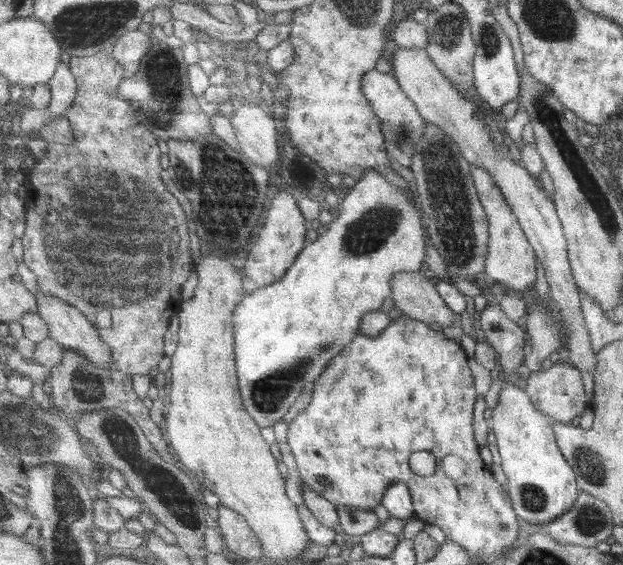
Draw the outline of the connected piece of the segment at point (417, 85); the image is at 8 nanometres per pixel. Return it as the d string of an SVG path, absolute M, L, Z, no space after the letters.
M399 47L395 49L390 55L390 73L402 93L412 101L421 119L438 127L442 135L446 135L459 147L463 158L470 165L485 169L488 175L491 175L496 187L499 187L504 201L515 215L520 229L532 247L535 258L543 267L552 308L557 312L563 327L565 351L568 353L566 361L579 372L587 371L588 376L592 375L596 366L595 354L591 350L587 327L580 311L578 291L569 268L565 237L553 202L547 198L547 194L529 171L526 171L520 163L514 163L508 156L507 140L496 117L478 101L471 102L462 98L422 49Z

